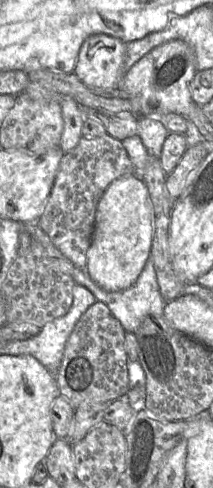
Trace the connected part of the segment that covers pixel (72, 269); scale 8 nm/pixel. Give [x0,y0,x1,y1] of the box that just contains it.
[22,223,166,333]

